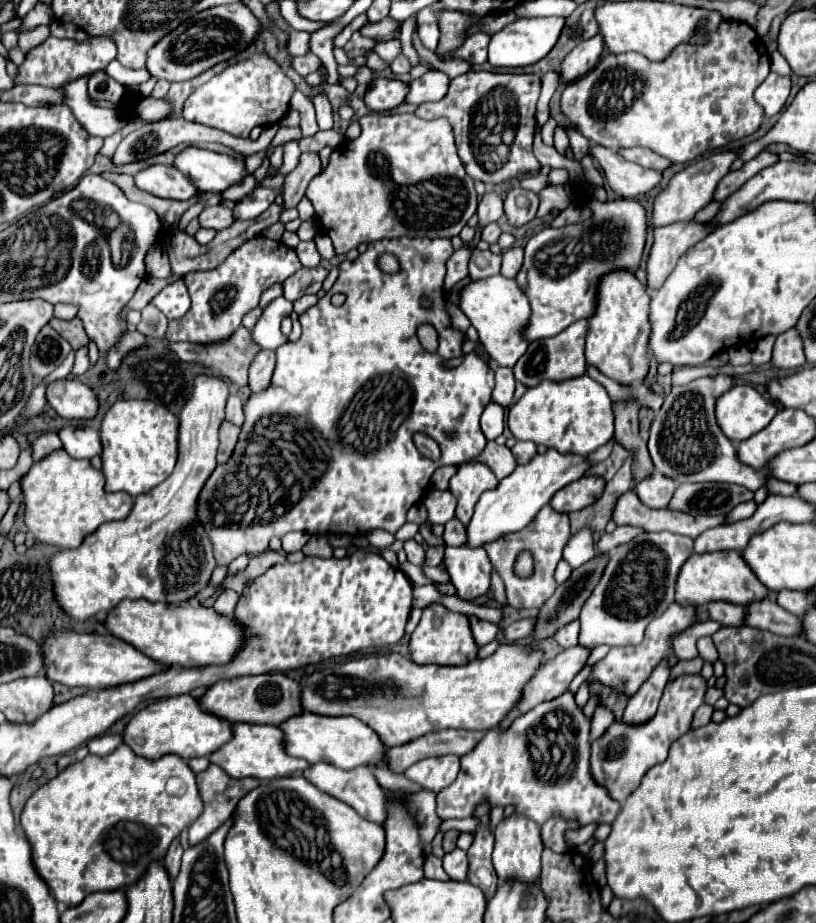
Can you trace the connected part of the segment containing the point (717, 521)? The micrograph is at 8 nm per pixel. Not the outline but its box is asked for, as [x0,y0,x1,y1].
[611,491,727,539]

